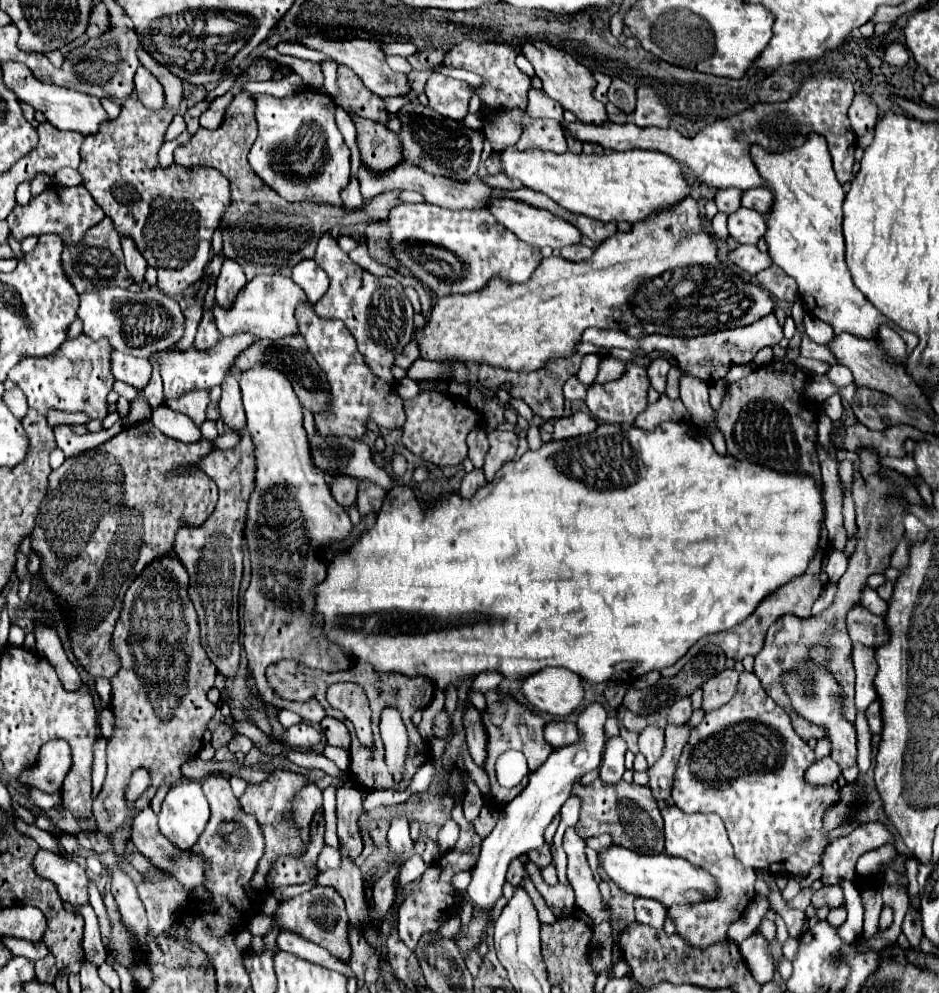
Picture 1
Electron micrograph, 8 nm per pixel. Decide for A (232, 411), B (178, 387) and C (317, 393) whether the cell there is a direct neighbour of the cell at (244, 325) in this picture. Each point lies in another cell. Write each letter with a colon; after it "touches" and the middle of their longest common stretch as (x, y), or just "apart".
A: apart
B: touches (239, 333)
C: touches (278, 339)

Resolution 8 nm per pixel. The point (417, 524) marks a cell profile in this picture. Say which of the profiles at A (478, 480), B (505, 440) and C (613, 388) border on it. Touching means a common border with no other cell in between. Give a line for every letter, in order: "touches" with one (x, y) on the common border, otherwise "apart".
A: touches (474, 494)
B: touches (499, 469)
C: touches (616, 424)

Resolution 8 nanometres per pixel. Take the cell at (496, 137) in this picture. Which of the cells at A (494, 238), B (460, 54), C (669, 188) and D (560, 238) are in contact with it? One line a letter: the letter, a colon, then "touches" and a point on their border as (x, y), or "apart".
A: apart
B: touches (505, 112)
C: touches (506, 148)
D: apart

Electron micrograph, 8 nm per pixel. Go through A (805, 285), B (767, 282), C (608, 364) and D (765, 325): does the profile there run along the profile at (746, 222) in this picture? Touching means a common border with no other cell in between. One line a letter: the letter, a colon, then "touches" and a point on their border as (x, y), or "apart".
A: touches (766, 226)
B: apart
C: apart
D: apart

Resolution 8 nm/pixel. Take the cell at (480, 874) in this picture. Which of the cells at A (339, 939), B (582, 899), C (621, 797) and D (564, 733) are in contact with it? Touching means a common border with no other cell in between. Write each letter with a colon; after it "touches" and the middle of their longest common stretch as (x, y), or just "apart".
A: apart
B: apart
C: touches (573, 786)
D: touches (571, 743)

